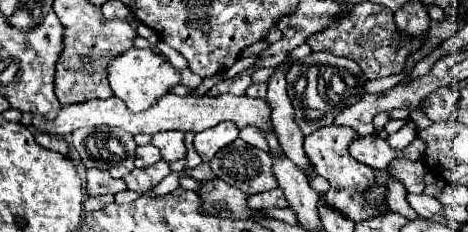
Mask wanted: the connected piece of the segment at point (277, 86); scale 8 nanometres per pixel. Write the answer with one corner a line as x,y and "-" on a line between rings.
283,64
275,68
275,74
269,80
269,90
267,98
273,102
273,126
275,134
279,138
279,144
283,146
285,154
289,160
293,160
303,172
309,168
309,160
303,152
303,132
295,124
293,118
293,106
285,90
285,74
283,74

